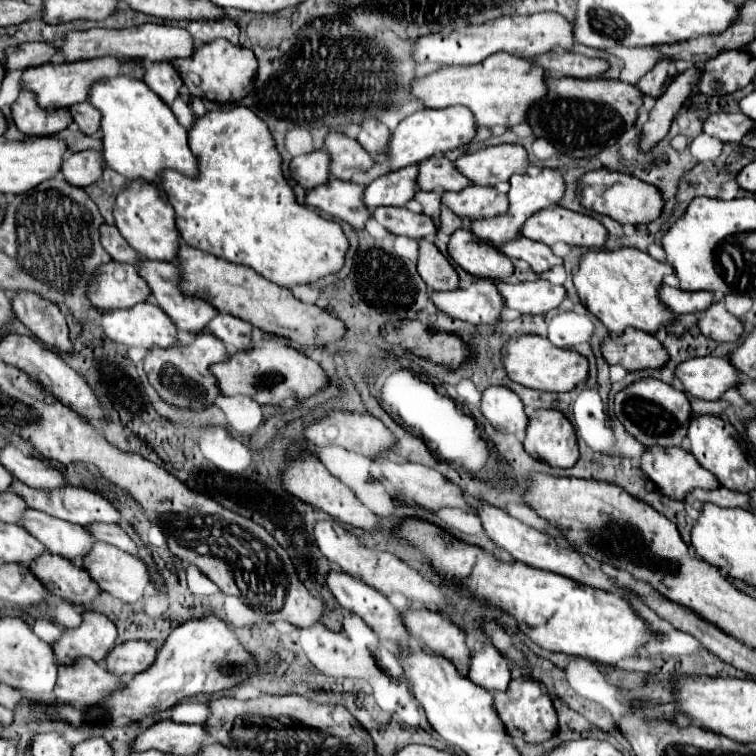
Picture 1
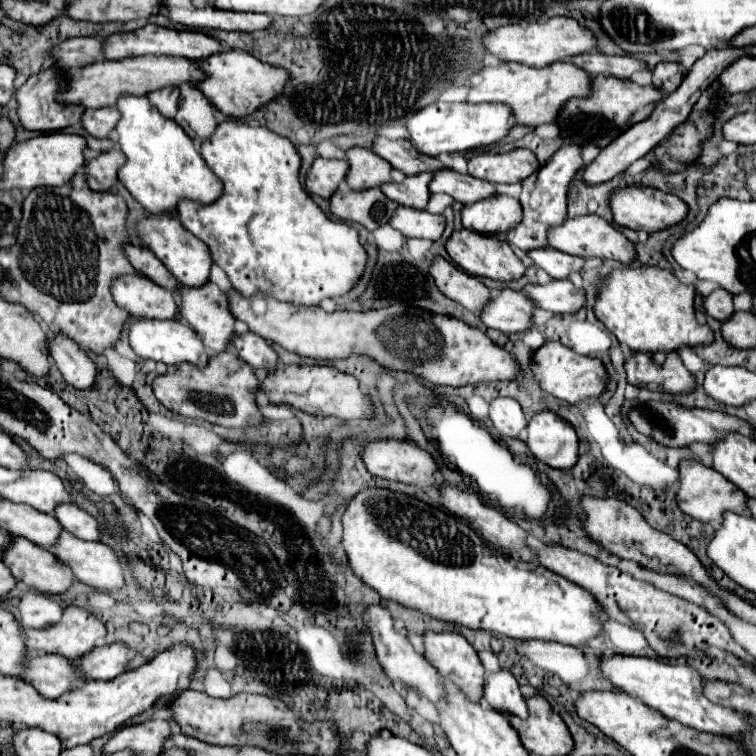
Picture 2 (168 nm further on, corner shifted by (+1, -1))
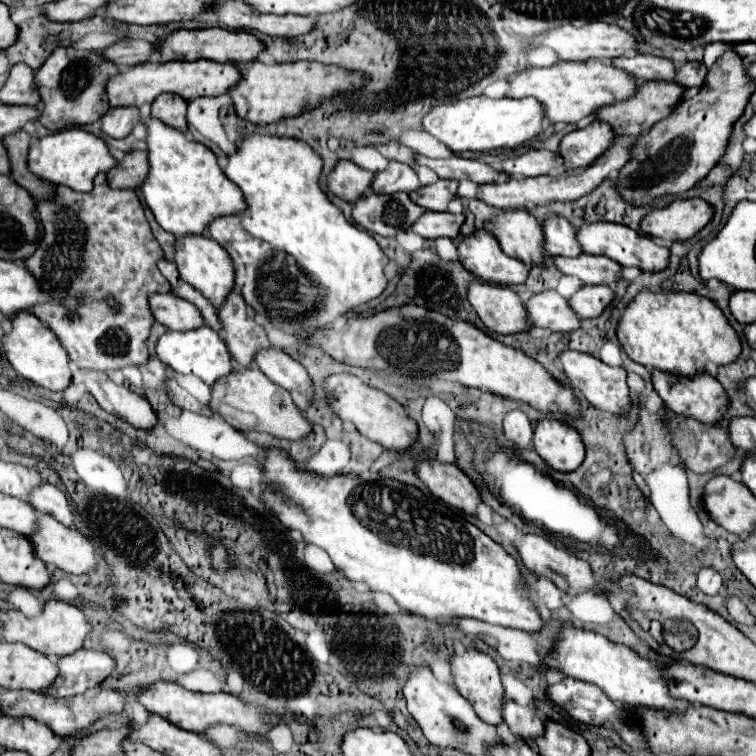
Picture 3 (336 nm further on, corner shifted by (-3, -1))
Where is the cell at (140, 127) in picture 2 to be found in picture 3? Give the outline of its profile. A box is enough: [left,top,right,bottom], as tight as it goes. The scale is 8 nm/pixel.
[140,118,244,236]

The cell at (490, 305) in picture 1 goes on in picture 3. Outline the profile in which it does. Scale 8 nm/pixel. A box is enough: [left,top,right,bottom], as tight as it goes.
[524,290,580,332]

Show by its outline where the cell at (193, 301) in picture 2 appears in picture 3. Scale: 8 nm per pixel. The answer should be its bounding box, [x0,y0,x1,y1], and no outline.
[218,290,270,368]

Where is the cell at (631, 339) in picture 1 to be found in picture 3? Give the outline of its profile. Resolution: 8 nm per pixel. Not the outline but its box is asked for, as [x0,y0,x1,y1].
[652,370,728,424]

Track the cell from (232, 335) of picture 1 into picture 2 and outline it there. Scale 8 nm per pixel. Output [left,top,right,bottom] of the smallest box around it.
[232,332,280,372]

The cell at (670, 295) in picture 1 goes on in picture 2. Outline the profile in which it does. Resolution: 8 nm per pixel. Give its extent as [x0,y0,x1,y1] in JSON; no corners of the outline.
[704,288,734,322]

